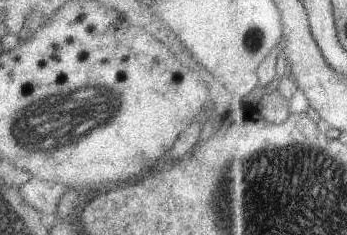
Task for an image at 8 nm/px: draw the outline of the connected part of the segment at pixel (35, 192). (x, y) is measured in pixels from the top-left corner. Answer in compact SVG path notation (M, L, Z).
M32 176L17 189L21 199L33 209L40 211L47 219L54 215L61 195L67 190L63 183L45 183Z

